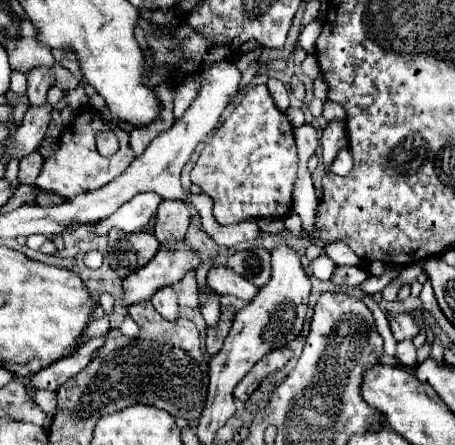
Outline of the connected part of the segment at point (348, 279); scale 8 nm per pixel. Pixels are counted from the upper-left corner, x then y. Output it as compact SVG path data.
M336 266L336 274L332 274L330 282L336 286L348 286L356 288L360 282L364 282L368 274L358 266Z

